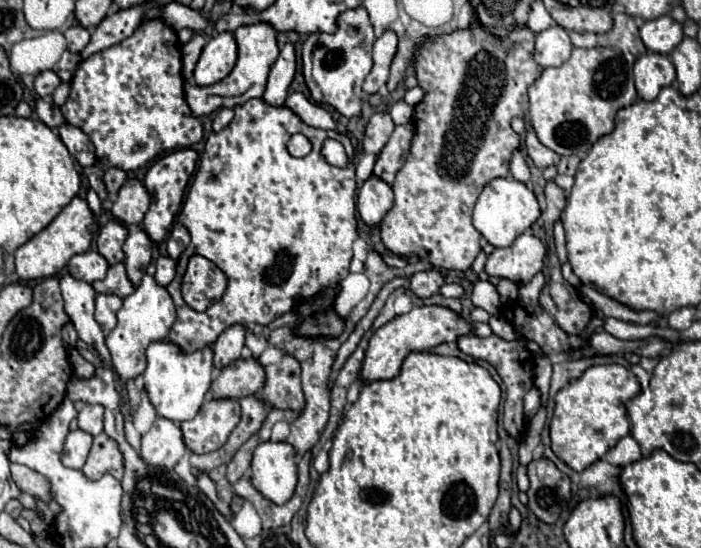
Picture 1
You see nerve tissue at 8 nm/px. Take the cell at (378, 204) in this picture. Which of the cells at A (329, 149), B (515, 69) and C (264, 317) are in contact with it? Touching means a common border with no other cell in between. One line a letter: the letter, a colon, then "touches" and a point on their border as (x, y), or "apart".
A: apart
B: touches (390, 208)
C: touches (356, 205)

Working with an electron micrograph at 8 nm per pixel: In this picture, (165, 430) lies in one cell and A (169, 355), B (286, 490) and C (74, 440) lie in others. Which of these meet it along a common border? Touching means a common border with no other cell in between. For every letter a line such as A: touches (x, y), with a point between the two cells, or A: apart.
A: touches (168, 419)
B: apart
C: apart

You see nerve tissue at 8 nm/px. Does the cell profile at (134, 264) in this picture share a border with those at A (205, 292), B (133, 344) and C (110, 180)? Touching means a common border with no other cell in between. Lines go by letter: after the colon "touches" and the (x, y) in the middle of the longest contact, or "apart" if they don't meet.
A: apart
B: touches (141, 281)
C: apart

